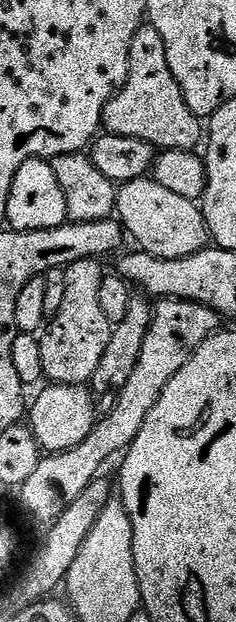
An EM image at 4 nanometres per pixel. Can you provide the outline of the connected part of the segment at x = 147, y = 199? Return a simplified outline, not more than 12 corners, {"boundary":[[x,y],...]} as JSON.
{"boundary":[[151,178],[117,189],[116,219],[155,259],[210,243],[194,201]]}

